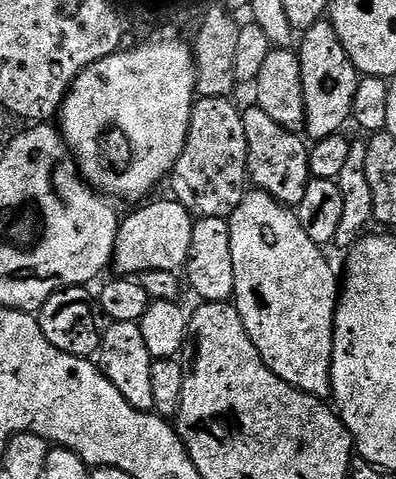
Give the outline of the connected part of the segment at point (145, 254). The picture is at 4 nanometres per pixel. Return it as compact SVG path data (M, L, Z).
M172 198L157 200L154 204L142 203L129 217L120 221L117 241L111 261L125 278L137 278L147 272L163 270L177 272L184 269L189 260L195 217Z

